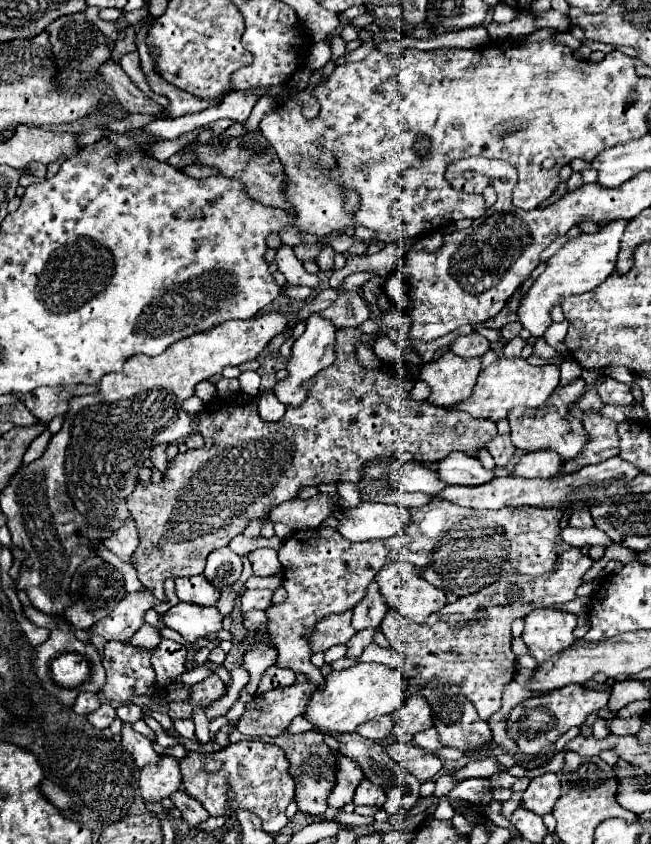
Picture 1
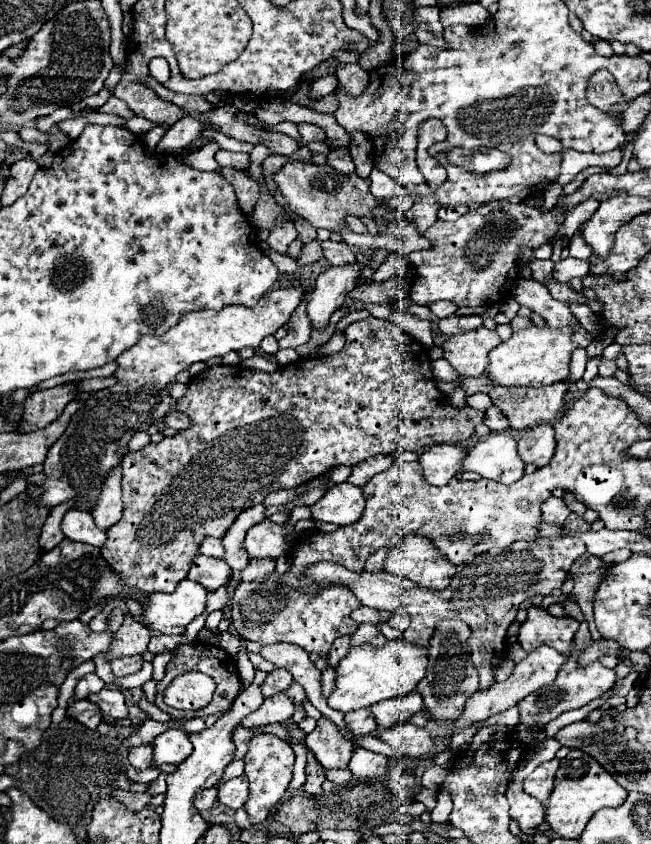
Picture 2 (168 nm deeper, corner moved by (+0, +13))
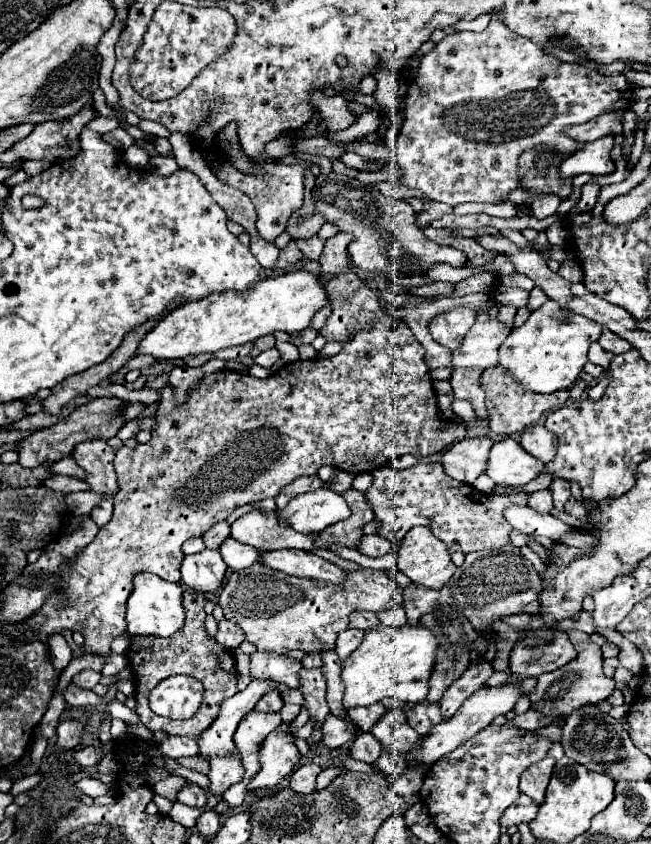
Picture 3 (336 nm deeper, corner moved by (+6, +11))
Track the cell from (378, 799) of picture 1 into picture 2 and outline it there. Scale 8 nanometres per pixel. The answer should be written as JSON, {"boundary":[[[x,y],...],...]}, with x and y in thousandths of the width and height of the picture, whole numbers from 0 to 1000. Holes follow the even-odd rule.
{"boundary":[[[548,883],[542,890],[542,897],[536,902],[536,911],[539,911],[542,921],[561,923],[561,925],[579,923],[594,916],[594,897],[573,892],[573,890],[564,890]]]}

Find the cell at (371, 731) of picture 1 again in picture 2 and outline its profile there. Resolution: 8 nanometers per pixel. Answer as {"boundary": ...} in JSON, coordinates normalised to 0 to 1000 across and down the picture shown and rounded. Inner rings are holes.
{"boundary":[[[548,840],[542,845],[533,845],[530,847],[530,857],[536,857],[536,866],[545,873],[567,871],[567,868],[573,868],[579,864],[579,857],[576,857],[573,845],[567,840]]]}

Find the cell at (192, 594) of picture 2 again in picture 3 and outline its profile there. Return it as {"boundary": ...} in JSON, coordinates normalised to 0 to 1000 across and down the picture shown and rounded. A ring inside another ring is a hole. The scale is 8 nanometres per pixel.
{"boundary":[[[220,679],[207,684],[204,703],[195,712],[195,748],[201,752],[238,752],[238,755],[263,755],[284,738],[281,722],[281,695],[278,691],[260,691],[241,681]]]}

